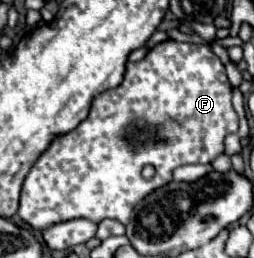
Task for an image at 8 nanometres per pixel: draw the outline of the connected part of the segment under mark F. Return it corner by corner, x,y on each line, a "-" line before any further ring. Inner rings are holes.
172,39
158,43
142,61
126,63
122,83
100,93
92,101
88,117
76,129
52,139
22,185
18,215
34,229
46,229
54,223
76,217
86,217
94,223
112,217
126,225
136,203
140,203
150,191
168,183
176,167
188,163
210,163
224,151
224,137
238,131
238,115
232,107
230,91
224,65
208,45
178,43
-
146,163
156,167
156,175
150,181
140,173

